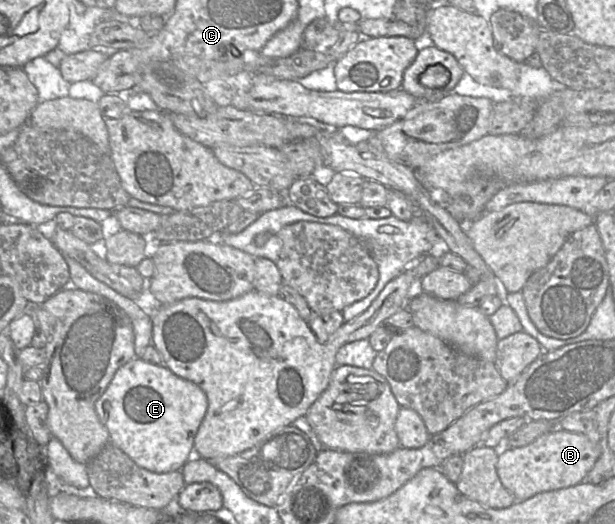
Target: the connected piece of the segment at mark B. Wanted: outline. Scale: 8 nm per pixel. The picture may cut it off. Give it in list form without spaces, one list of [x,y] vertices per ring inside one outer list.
[[[553,428],[532,443],[509,448],[498,456],[497,474],[503,486],[514,496],[515,502],[525,501],[536,494],[554,491],[583,482],[599,457],[599,448],[584,434]]]

